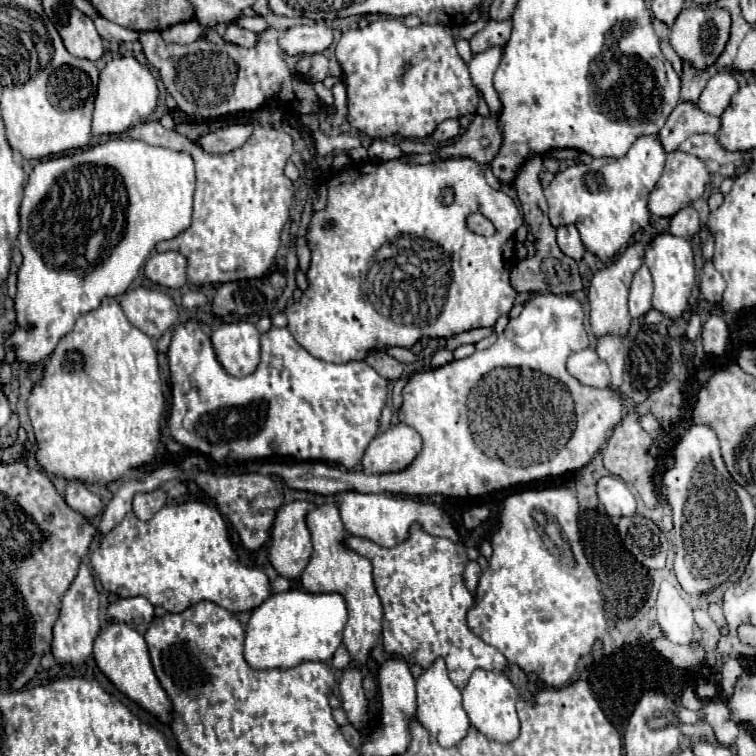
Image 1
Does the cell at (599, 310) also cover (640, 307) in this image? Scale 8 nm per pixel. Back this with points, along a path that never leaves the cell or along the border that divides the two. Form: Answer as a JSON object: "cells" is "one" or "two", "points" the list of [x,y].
{"cells":"two","points":[[631,318],[627,304],[629,288],[634,273],[643,265],[644,262]]}

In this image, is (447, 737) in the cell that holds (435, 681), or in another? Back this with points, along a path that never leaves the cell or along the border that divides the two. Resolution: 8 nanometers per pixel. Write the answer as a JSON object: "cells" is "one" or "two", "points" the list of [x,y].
{"cells":"one","points":[[443,709]]}

